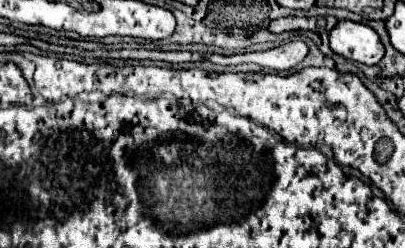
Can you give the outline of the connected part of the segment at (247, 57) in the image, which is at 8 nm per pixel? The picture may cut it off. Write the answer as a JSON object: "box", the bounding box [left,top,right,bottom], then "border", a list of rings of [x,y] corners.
{"box":[207,40,308,72],"border":[[[294,40],[294,42],[288,42],[284,46],[266,50],[266,52],[245,52],[233,56],[212,54],[207,57],[207,60],[222,66],[235,66],[244,63],[258,64],[262,68],[270,68],[270,70],[276,70],[276,72],[286,72],[286,70],[296,68],[306,56],[308,56],[308,46],[300,40]]]}

